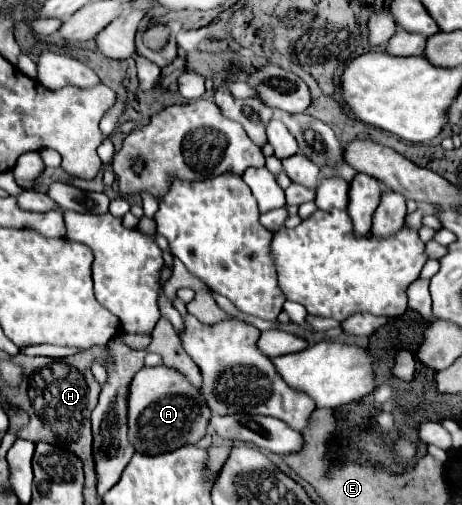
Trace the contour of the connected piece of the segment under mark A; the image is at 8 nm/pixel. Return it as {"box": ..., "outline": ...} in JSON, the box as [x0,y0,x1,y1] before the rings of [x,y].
{"box":[129,365,211,453],"outline":[[[165,365],[143,367],[131,383],[129,397],[129,437],[139,453],[165,453],[189,443],[197,443],[207,429],[211,409],[201,393],[185,375]]]}

